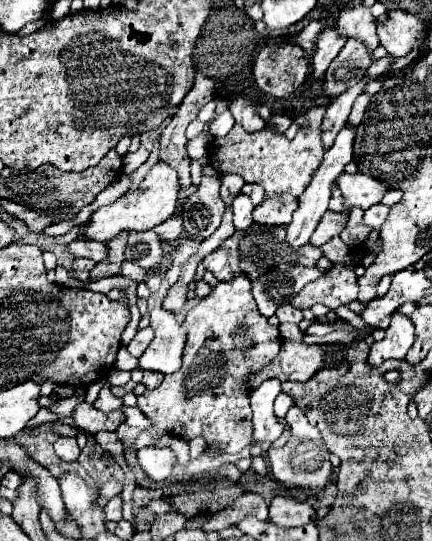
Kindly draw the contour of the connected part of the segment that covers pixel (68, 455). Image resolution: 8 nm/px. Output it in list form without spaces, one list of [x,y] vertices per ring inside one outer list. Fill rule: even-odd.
[[[61,436],[57,438],[55,442],[55,454],[65,460],[65,462],[73,462],[79,458],[79,446],[77,446],[77,440],[75,438],[67,438],[67,436]]]

